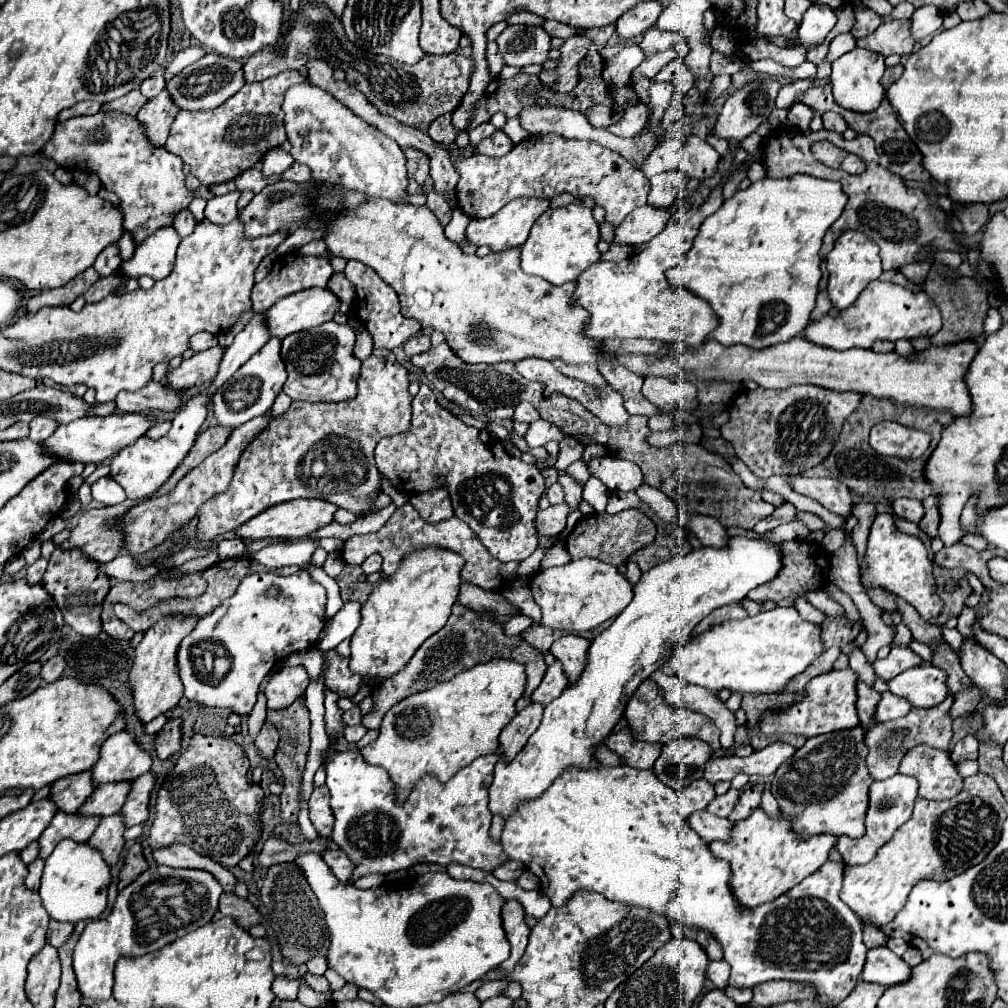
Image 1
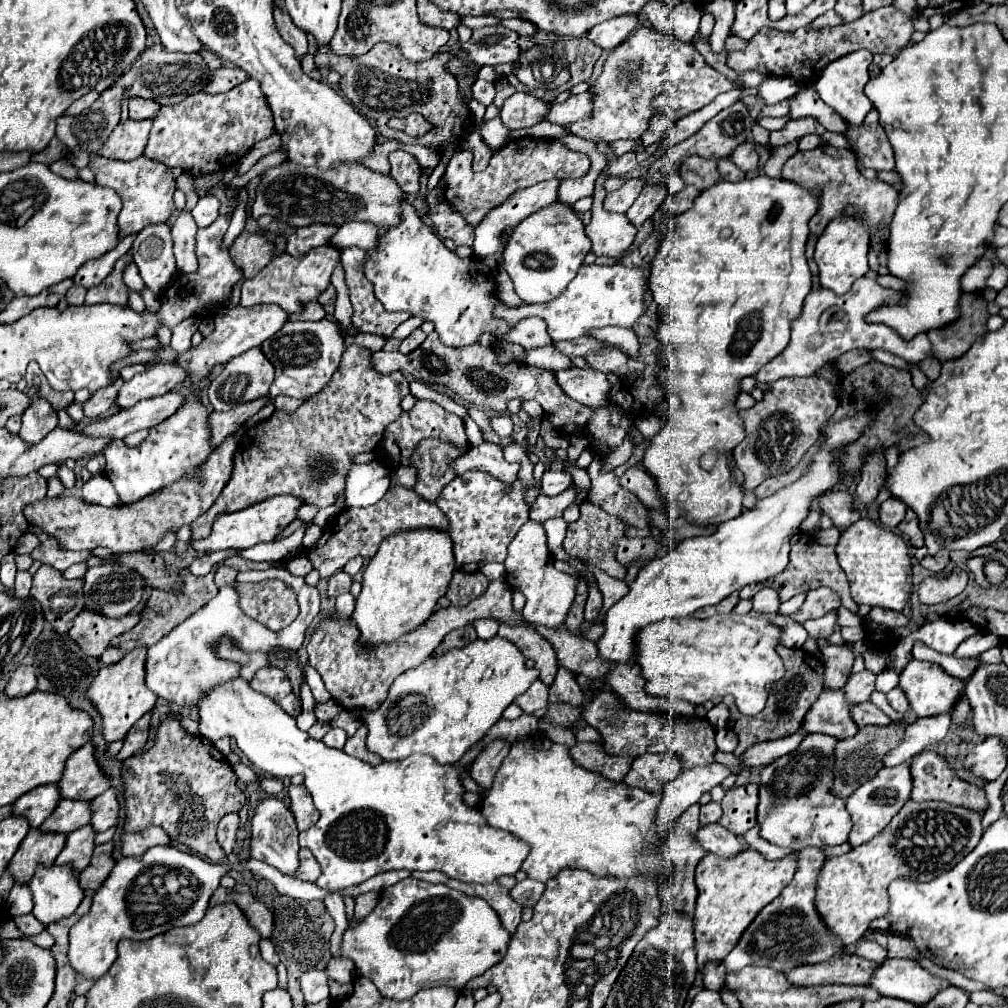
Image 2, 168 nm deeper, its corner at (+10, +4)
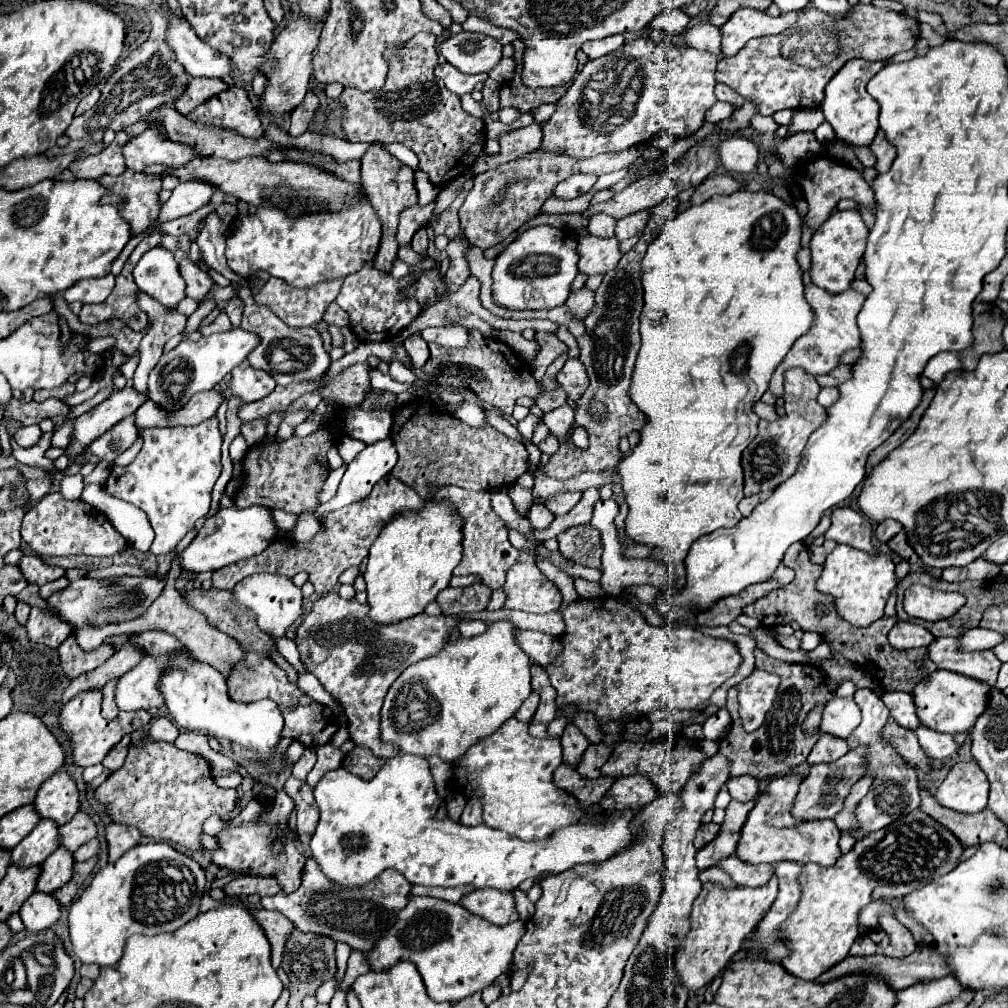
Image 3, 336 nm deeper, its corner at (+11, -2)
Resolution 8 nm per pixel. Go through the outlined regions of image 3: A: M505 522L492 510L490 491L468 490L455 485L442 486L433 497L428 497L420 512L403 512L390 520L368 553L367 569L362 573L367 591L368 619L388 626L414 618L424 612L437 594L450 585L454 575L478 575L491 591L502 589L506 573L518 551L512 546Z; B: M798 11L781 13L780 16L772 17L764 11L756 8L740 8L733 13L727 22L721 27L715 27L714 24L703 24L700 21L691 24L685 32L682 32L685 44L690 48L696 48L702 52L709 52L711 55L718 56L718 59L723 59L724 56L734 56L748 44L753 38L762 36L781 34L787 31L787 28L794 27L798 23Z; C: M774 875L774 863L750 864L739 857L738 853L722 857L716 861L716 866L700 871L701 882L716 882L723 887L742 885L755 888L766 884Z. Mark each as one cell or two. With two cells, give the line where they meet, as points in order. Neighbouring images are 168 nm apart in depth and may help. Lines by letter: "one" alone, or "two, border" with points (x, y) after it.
A: two, border (433, 497), (437, 503), (447, 501), (461, 522), (461, 556), (453, 568), (454, 574)
B: two, border (720, 27), (721, 48), (724, 55)
C: two, border (715, 866), (718, 866), (725, 872), (735, 884)

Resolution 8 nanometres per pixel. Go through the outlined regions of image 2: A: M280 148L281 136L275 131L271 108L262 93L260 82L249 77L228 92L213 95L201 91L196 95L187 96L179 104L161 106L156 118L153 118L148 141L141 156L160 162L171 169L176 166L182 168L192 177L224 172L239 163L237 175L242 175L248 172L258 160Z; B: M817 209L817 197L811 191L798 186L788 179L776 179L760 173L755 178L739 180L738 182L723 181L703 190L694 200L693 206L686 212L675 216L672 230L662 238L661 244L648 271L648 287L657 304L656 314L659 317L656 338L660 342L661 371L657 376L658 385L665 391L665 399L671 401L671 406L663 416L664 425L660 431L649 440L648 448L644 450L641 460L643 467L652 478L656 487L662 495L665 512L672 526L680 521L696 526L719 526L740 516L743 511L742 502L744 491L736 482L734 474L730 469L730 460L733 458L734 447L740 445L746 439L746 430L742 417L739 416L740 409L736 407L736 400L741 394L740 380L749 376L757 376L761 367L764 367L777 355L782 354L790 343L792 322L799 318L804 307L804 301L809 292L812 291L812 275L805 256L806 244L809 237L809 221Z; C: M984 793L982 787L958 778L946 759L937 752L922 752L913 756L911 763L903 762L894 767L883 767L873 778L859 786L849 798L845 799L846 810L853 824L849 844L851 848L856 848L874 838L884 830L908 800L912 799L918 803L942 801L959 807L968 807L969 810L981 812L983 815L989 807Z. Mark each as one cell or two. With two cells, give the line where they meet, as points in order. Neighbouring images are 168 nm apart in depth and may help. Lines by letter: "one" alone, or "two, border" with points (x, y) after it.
A: two, border (274, 131), (260, 139), (239, 162)
B: one
C: two, border (910, 763), (909, 770), (912, 779), (911, 798)

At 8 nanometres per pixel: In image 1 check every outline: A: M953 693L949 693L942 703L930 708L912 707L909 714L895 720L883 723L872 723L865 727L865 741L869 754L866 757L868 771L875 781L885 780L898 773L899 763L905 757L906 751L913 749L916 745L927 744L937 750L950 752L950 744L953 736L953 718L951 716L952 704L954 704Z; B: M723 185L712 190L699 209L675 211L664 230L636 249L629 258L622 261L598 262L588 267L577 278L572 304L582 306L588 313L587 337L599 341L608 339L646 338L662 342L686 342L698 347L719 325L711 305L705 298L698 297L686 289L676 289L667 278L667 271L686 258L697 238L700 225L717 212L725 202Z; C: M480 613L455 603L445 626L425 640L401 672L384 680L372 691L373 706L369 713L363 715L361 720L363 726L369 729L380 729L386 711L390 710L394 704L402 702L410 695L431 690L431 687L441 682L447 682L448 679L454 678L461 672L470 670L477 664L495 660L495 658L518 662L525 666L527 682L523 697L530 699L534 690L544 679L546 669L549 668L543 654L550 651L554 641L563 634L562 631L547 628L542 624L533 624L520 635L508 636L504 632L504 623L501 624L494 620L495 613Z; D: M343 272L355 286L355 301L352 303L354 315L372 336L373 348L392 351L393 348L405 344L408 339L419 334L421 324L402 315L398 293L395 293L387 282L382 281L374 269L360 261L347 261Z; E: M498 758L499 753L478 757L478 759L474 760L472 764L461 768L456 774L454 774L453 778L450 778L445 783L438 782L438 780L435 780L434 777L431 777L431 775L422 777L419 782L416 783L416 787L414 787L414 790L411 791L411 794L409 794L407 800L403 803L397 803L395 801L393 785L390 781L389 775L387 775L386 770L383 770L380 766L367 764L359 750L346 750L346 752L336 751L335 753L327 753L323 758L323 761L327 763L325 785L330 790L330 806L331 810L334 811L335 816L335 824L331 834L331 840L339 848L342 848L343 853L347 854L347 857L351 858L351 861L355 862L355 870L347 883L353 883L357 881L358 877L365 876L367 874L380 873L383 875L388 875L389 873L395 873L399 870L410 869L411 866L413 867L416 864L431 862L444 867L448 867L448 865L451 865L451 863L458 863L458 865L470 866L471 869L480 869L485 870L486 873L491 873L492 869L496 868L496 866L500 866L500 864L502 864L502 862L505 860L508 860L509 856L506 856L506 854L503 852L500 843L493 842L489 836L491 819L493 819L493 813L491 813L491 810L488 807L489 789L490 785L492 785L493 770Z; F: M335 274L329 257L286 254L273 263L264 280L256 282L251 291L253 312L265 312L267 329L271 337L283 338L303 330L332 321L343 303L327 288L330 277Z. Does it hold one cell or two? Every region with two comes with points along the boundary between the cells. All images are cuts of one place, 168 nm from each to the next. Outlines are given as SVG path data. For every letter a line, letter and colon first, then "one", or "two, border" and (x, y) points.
A: one
B: one
C: two, border (520, 635), (531, 645), (542, 654)
D: one
E: one
F: two, border (326, 287), (311, 286), (299, 289), (274, 302), (264, 311)

